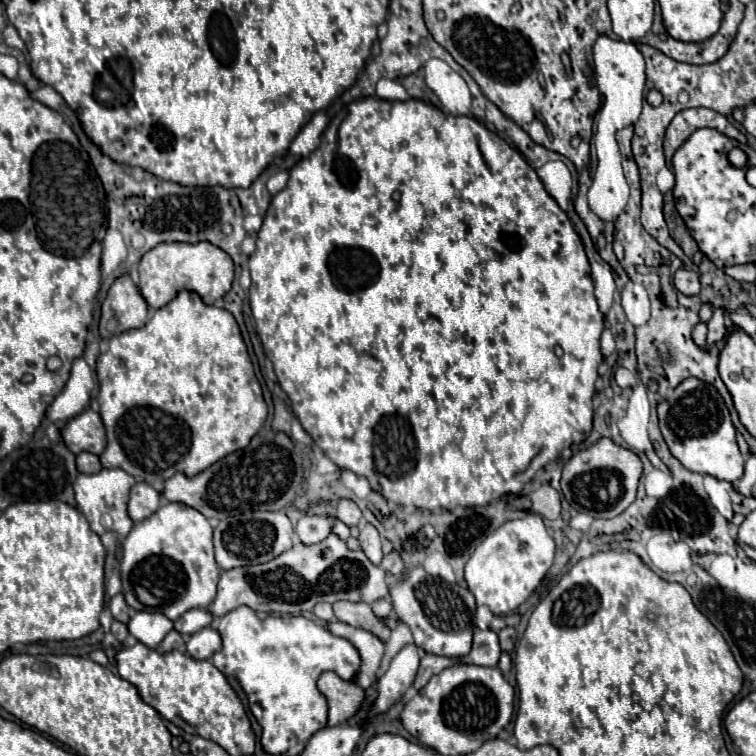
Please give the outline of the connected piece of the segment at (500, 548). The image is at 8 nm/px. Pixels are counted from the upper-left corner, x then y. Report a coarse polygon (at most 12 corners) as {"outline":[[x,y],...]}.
{"outline":[[538,514],[488,534],[466,564],[478,604],[508,614],[554,562]]}

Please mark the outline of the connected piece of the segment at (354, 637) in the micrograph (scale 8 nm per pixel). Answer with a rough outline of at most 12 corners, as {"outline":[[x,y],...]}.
{"outline":[[330,622],[334,636],[350,640],[362,656],[356,684],[376,682],[384,642],[368,630]]}

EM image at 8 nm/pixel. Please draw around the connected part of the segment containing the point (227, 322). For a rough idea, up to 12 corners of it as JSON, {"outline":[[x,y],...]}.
{"outline":[[180,290],[96,360],[104,468],[162,488],[268,416],[234,316]]}

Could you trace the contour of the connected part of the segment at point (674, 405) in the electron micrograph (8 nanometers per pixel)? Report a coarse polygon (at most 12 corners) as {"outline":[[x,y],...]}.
{"outline":[[686,378],[656,406],[684,468],[732,484],[744,460],[724,398]]}

